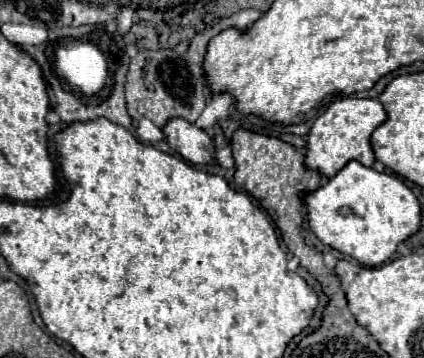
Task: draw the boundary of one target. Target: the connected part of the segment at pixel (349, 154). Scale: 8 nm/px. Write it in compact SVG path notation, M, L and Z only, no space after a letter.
M341 98L331 102L331 106L315 120L309 140L305 164L311 170L317 170L325 176L335 176L349 160L359 160L365 166L373 166L373 146L371 134L375 128L385 124L387 112L379 100L373 98Z

